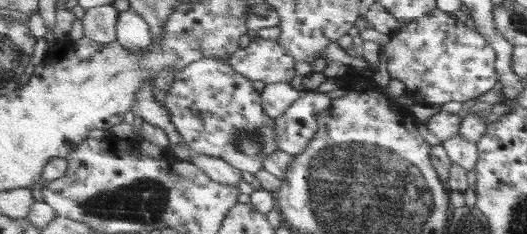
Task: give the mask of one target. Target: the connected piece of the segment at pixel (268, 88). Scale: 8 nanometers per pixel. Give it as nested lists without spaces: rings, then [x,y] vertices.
[[[289,82],[266,85],[261,92],[262,106],[265,108],[266,115],[277,120],[302,97],[303,93],[295,90]]]

